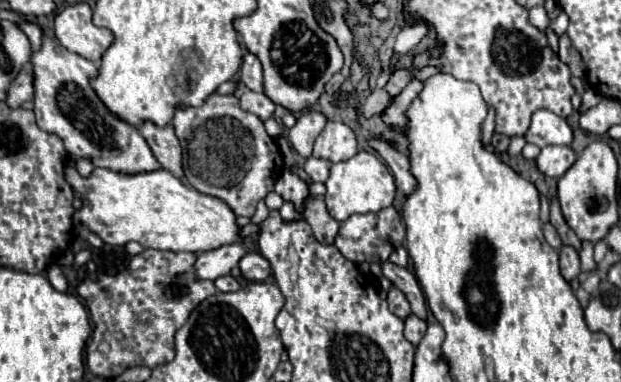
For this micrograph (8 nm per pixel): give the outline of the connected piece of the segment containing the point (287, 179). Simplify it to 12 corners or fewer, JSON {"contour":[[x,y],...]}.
{"contour":[[285,171],[275,191],[303,211],[309,187],[303,179]]}

